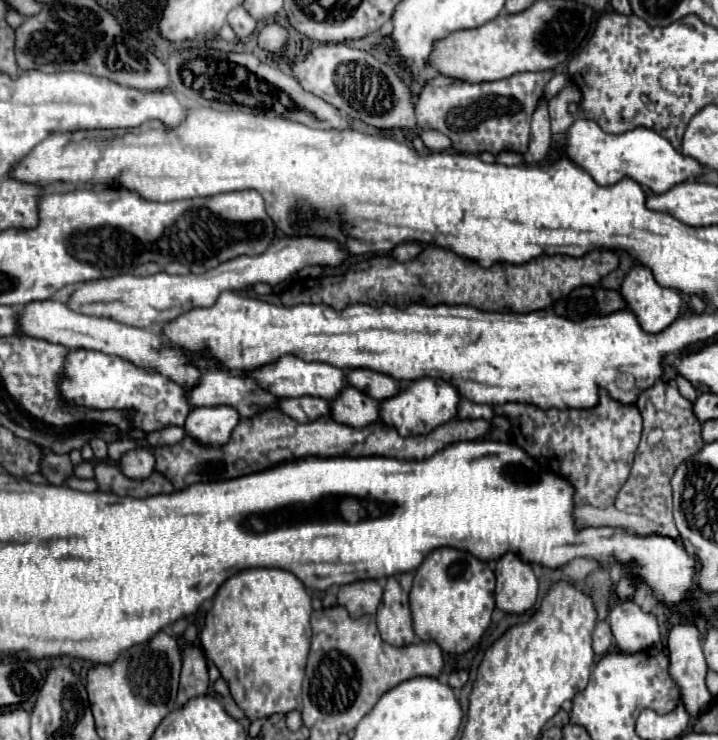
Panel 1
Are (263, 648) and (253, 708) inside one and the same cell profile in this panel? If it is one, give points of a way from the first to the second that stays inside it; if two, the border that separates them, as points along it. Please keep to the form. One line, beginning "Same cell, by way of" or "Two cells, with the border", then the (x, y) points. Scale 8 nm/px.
Same cell, by way of (257, 678)

